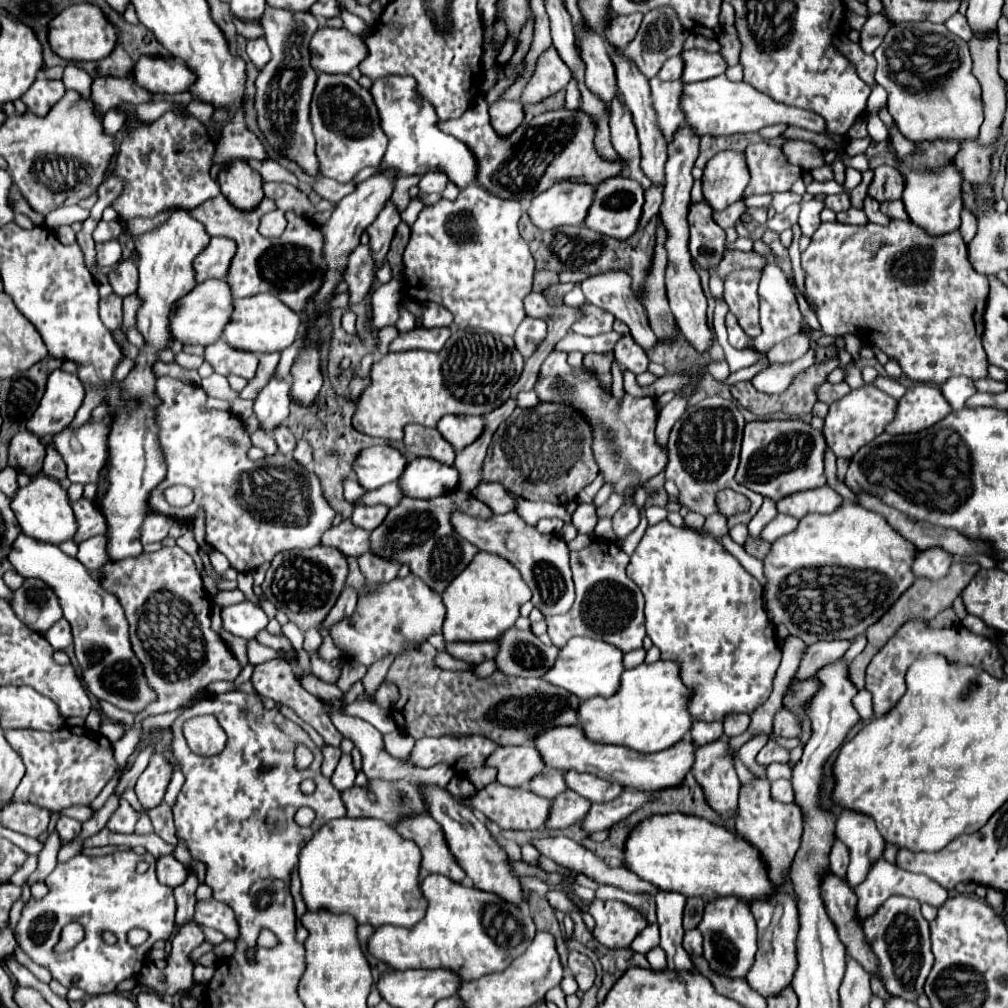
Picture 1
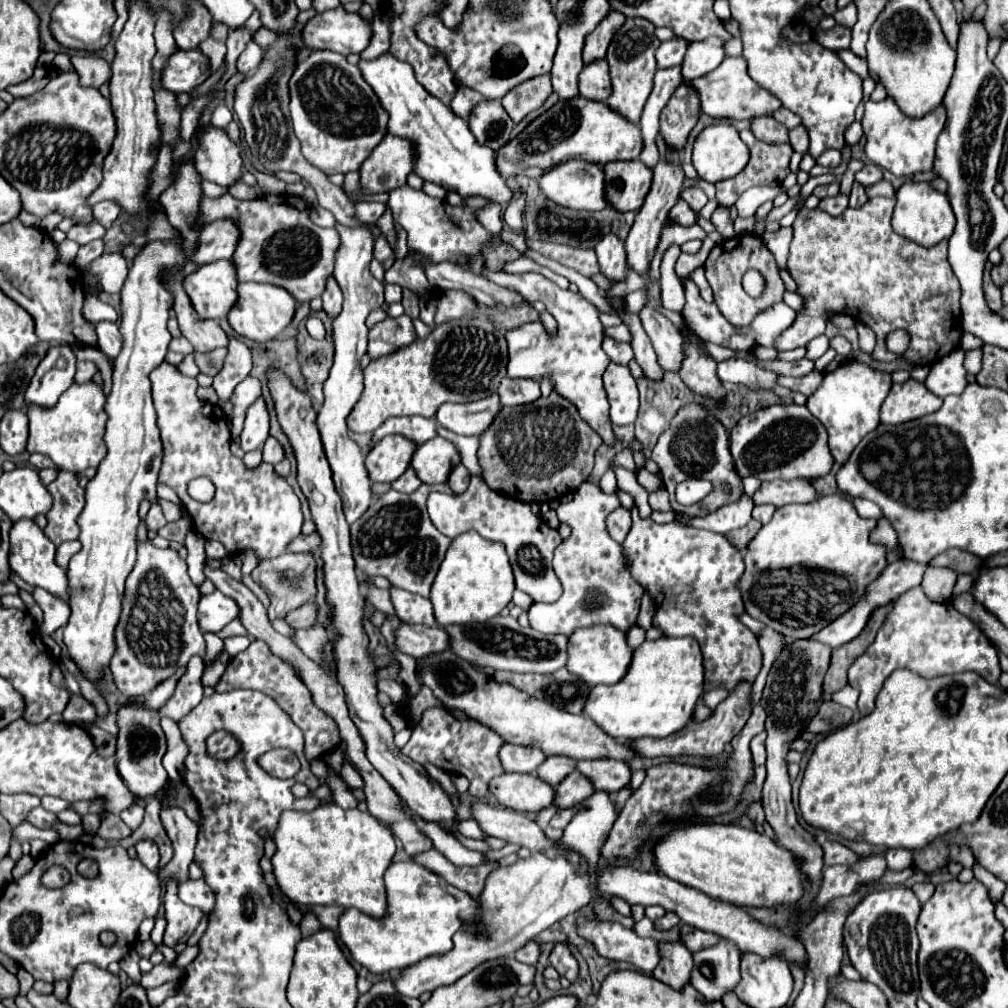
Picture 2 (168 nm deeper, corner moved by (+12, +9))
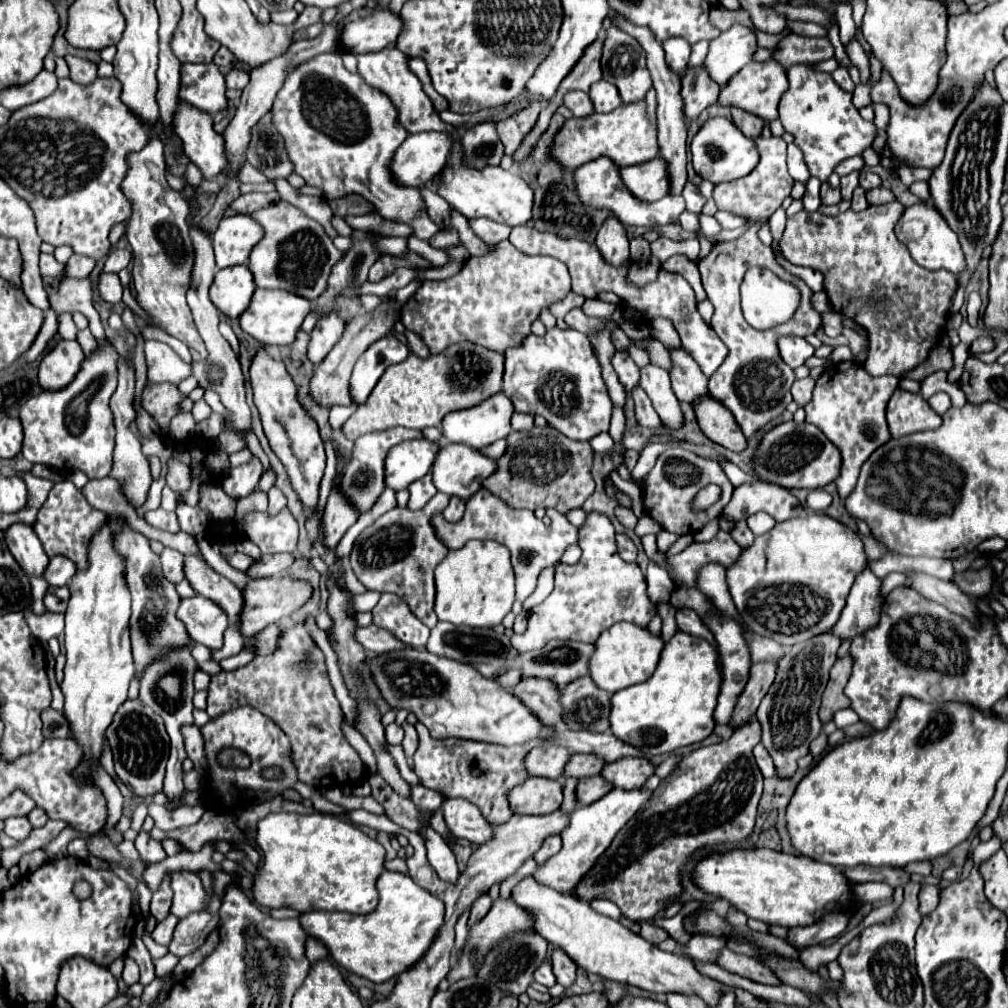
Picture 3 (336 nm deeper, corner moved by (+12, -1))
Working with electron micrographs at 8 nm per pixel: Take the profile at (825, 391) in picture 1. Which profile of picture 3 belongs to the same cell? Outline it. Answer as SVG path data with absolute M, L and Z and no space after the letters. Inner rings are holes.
M812 377L796 379L794 385L792 385L792 397L794 397L794 401L796 401L800 407L804 407L804 405L810 401L812 389L814 389L814 379L812 379Z

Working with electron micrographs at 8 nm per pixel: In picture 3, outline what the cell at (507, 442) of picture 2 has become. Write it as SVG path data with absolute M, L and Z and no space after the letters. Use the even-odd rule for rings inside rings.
M550 425L530 433L510 433L508 451L498 459L498 471L486 479L484 487L494 491L500 499L506 499L518 509L556 509L566 515L572 509L584 505L588 495L594 491L594 479L590 475L592 467L592 447L590 443L578 443L564 439L564 435L544 435L544 431L554 431Z

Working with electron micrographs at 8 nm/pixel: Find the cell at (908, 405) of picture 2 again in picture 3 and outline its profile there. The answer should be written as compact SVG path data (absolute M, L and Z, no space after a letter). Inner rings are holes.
M896 389L888 403L888 427L894 439L910 435L914 431L938 429L942 425L942 417L928 405L928 401L904 389Z

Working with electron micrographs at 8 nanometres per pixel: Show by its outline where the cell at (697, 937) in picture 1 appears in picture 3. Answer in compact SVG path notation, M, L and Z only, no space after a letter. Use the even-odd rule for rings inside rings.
M724 949L722 955L718 957L718 965L724 967L730 973L738 973L742 977L748 977L752 981L758 983L766 983L766 985L782 985L782 981L778 979L778 975L764 963L760 963L758 959L746 957L746 955L738 955L730 949Z

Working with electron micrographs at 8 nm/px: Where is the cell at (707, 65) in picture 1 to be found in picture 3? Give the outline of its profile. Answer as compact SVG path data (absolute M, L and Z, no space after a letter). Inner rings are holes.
M734 25L732 29L720 33L718 39L710 41L710 51L704 61L710 77L720 85L728 83L732 75L752 61L756 47L754 31L744 25Z

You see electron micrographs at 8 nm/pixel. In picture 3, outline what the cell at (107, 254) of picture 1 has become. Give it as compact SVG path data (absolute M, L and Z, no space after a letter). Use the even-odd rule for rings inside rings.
M72 255L64 267L64 279L86 279L94 269L94 259Z

